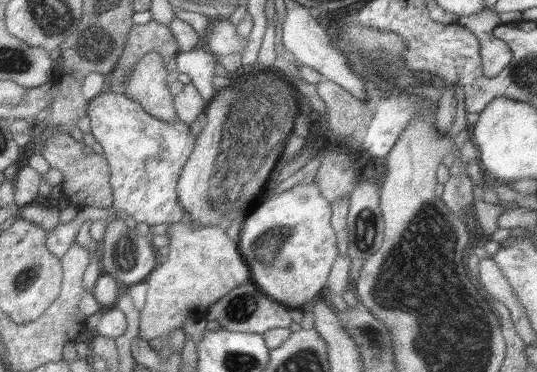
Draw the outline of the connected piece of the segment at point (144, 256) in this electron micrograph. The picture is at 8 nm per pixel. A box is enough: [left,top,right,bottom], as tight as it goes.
[99,220,161,288]

